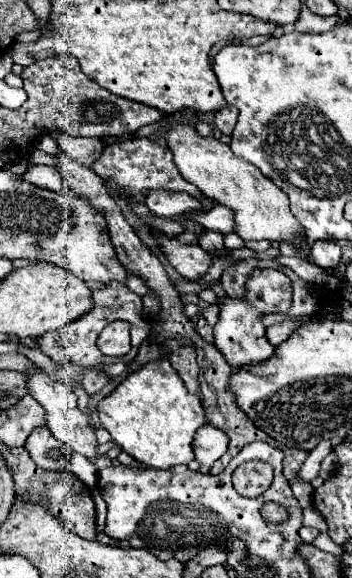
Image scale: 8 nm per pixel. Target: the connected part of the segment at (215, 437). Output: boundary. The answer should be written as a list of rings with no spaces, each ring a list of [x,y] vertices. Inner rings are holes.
[[[206,423],[206,427],[198,429],[192,449],[194,449],[194,461],[198,465],[210,467],[214,461],[218,461],[226,453],[228,439],[222,431],[218,431],[216,427],[210,427],[210,423]]]

